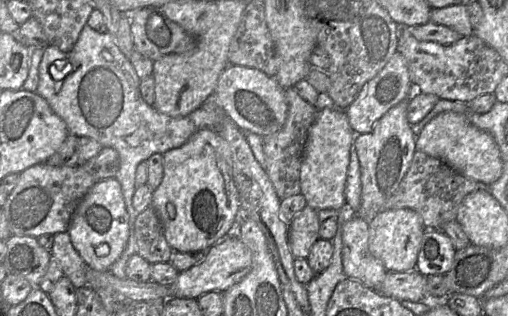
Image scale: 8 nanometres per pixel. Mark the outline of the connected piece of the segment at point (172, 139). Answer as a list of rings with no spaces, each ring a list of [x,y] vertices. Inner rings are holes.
[[[87,24],[70,52],[62,52],[52,45],[47,45],[43,49],[37,93],[65,122],[70,134],[92,138],[103,147],[114,148],[119,154],[120,166],[115,179],[121,184],[129,215],[129,238],[125,249],[109,271],[120,279],[126,278],[125,268],[129,258],[138,254],[135,238],[135,220],[138,213],[133,207],[133,195],[137,188],[135,181],[137,166],[155,153],[164,154],[168,150],[182,146],[201,128],[217,128],[222,120],[228,117],[214,93],[188,116],[168,116],[144,101],[140,92],[140,82],[141,79],[130,59],[119,49],[115,36],[108,32],[97,32]],[[65,59],[75,66],[75,70],[63,79],[54,81],[48,70],[56,60]]]

